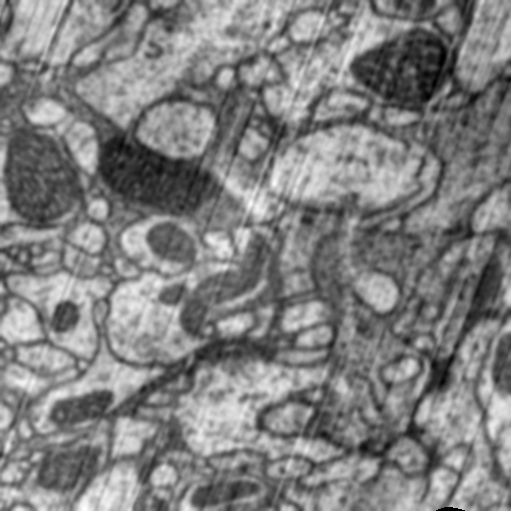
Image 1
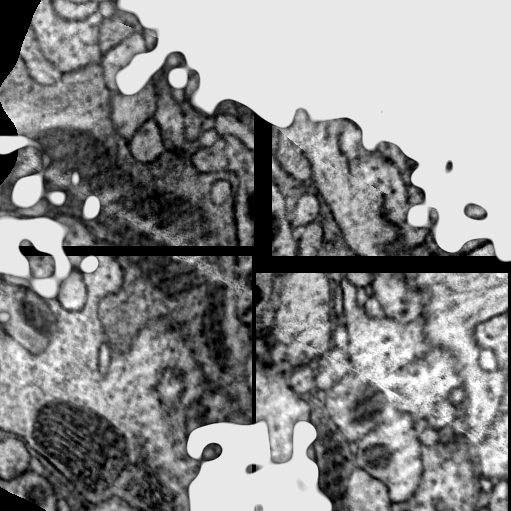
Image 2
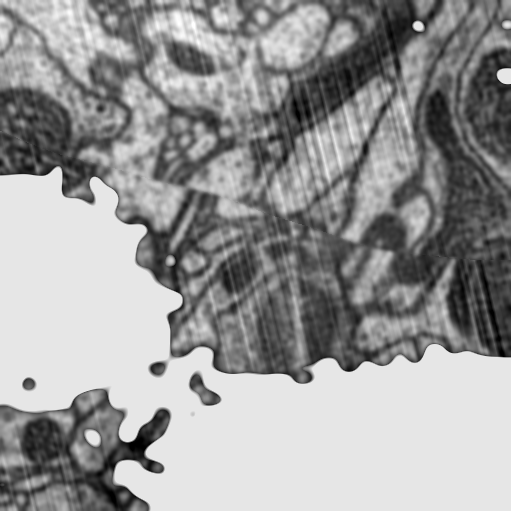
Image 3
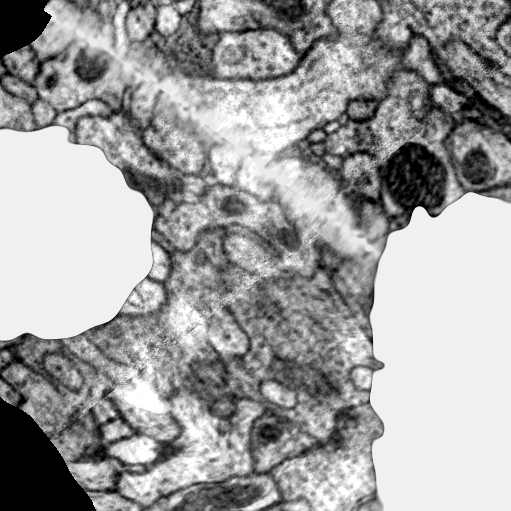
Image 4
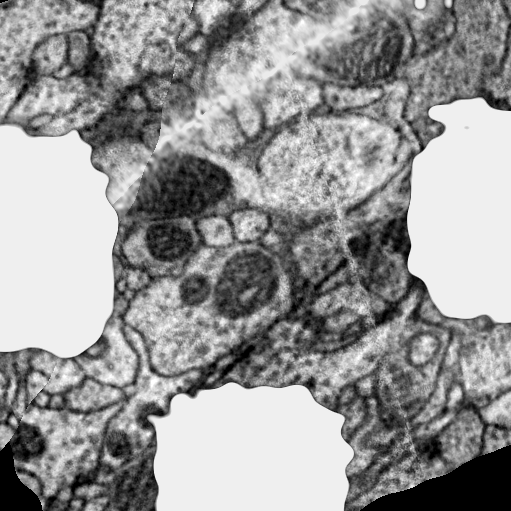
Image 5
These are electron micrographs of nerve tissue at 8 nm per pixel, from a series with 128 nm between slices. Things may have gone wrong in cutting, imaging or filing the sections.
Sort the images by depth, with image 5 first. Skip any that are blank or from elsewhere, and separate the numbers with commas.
5, 1, 4, 2, 3

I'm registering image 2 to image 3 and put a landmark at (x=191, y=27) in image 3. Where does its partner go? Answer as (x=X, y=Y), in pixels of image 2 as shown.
(x=454, y=373)

